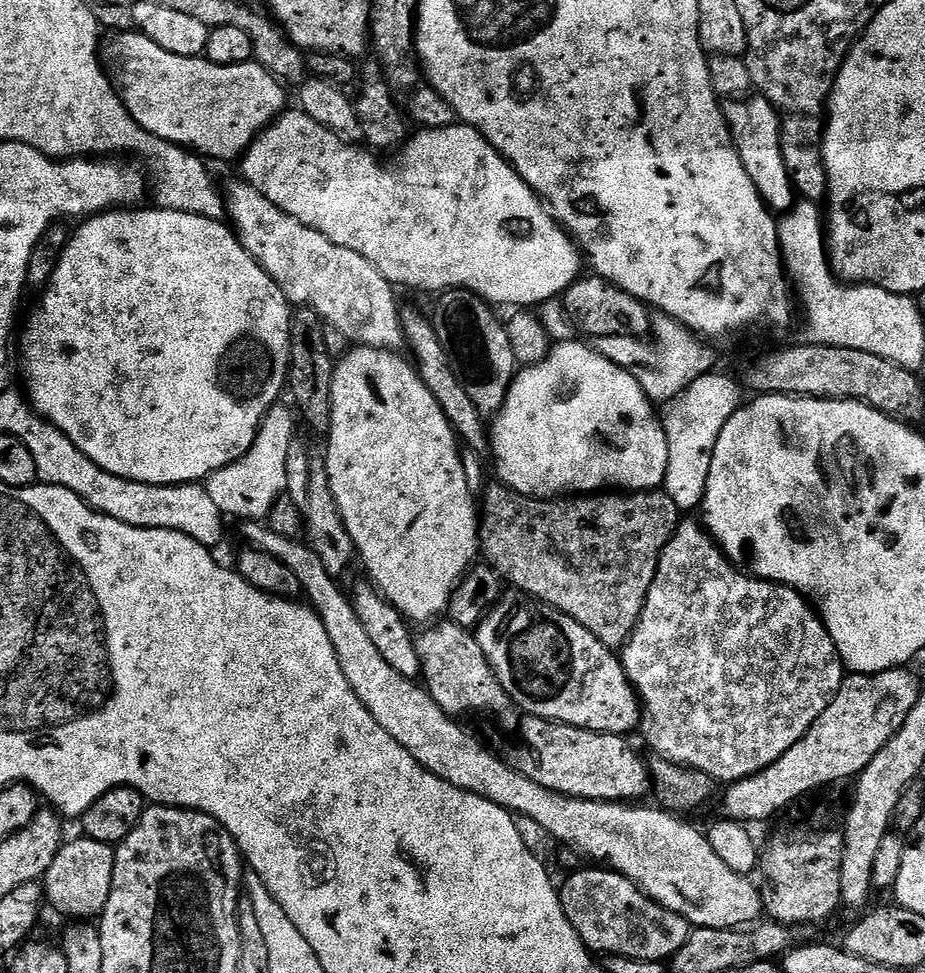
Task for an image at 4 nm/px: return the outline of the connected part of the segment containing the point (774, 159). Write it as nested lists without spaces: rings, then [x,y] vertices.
[[[752,99],[727,103],[724,108],[724,117],[731,130],[732,143],[739,152],[743,168],[754,181],[760,196],[763,197],[766,205],[773,213],[783,214],[788,212],[796,203],[796,191],[790,181],[790,175],[787,172],[781,151],[781,117],[769,100]]]

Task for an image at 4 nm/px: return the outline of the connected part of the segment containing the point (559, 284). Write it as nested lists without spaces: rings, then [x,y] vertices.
[[[288,110],[277,116],[253,140],[247,152],[244,153],[242,157],[242,163],[244,163],[242,180],[243,183],[255,186],[270,203],[278,206],[278,210],[290,214],[298,222],[314,230],[318,230],[326,238],[330,238],[330,242],[334,242],[338,246],[346,246],[346,250],[354,250],[365,256],[393,286],[405,284],[408,288],[421,288],[422,291],[433,292],[433,294],[439,294],[454,288],[463,288],[475,292],[483,300],[487,300],[489,305],[518,304],[514,306],[528,310],[533,307],[531,304],[543,306],[555,301],[557,297],[567,292],[568,287],[574,281],[581,279],[580,264],[582,268],[582,256],[572,237],[557,224],[556,217],[548,211],[545,201],[536,195],[532,187],[513,170],[512,165],[501,156],[500,151],[478,129],[470,128],[463,122],[455,122],[447,128],[424,128],[417,132],[420,133],[416,137],[413,135],[399,149],[398,155],[400,157],[397,158],[396,164],[379,164],[375,160],[377,157],[371,151],[365,150],[355,143],[340,139],[336,133],[331,132],[329,128],[322,127],[318,122],[314,122],[314,118],[310,118],[302,111],[293,110],[291,112],[291,110]]]

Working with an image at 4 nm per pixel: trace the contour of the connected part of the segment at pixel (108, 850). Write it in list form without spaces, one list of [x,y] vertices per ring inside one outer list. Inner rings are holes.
[[[85,836],[69,839],[60,847],[42,877],[45,901],[70,920],[92,920],[104,912],[113,884],[115,847]]]

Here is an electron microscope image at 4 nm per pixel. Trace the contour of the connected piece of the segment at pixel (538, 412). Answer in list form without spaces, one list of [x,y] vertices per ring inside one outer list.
[[[557,343],[544,360],[528,367],[521,367],[512,377],[512,385],[503,393],[504,405],[501,406],[496,421],[490,424],[490,456],[496,459],[496,472],[500,475],[497,476],[499,483],[505,484],[523,496],[534,496],[537,500],[550,500],[561,494],[600,494],[605,490],[650,492],[659,489],[666,478],[668,443],[661,417],[657,413],[656,416],[652,413],[654,405],[645,396],[639,379],[636,376],[632,377],[633,373],[621,367],[615,359],[607,360],[602,353],[595,352],[584,344],[572,343]]]

